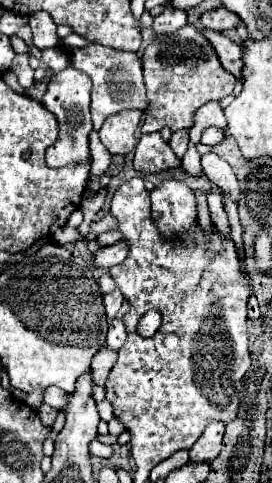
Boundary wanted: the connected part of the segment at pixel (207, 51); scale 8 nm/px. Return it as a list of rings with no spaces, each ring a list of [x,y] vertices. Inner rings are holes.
[[[186,24],[168,38],[152,38],[142,50],[142,64],[148,90],[148,108],[142,132],[158,132],[162,128],[176,132],[182,128],[192,128],[196,110],[210,100],[220,100],[232,94],[236,84],[236,78],[220,66],[220,60],[216,58],[212,46],[208,46],[204,34],[192,24]]]

